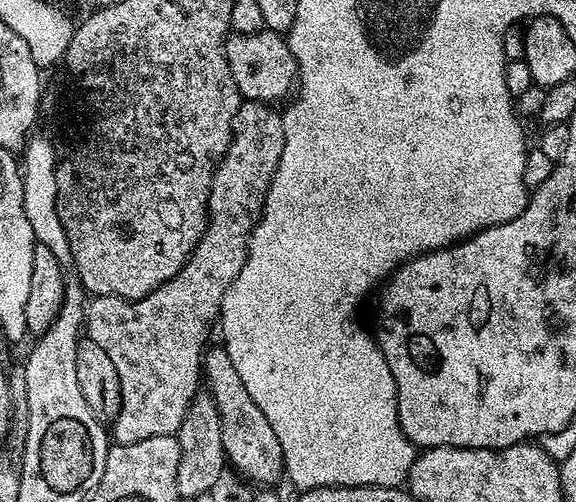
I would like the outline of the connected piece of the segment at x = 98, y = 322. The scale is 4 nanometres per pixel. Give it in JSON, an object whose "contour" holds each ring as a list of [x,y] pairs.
{"contour":[[[243,100],[236,110],[228,150],[222,155],[222,160],[214,171],[206,207],[206,229],[186,265],[168,282],[139,300],[95,296],[87,303],[85,335],[96,342],[96,346],[100,346],[108,354],[108,358],[112,358],[112,366],[116,366],[116,374],[120,374],[122,401],[112,422],[114,444],[131,444],[144,442],[144,438],[173,436],[180,430],[180,422],[184,422],[184,414],[198,395],[204,380],[204,349],[207,347],[206,339],[210,336],[210,327],[219,323],[224,294],[228,286],[232,286],[236,274],[240,274],[240,266],[244,266],[248,258],[248,242],[252,238],[252,230],[262,217],[262,207],[270,183],[276,174],[276,166],[280,166],[280,154],[284,154],[282,112],[269,104]]]}

